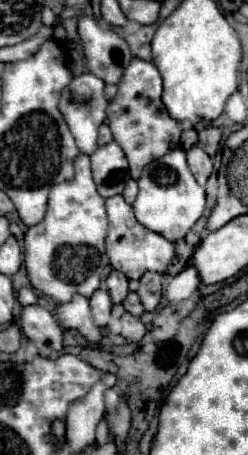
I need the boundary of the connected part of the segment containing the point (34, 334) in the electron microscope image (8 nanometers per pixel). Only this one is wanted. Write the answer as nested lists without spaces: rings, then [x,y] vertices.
[[[39,304],[21,308],[23,334],[37,346],[39,356],[49,358],[51,352],[63,350],[63,328],[57,326],[51,312]]]

